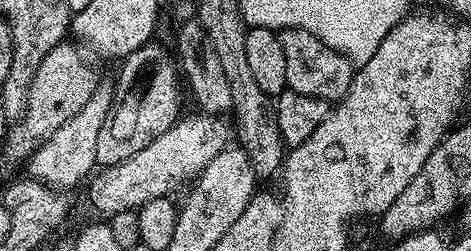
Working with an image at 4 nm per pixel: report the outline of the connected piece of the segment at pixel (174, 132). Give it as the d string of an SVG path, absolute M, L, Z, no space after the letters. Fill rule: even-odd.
M194 112L191 118L179 117L174 126L164 132L164 136L156 136L156 140L152 140L148 148L140 148L136 156L99 169L88 182L91 204L98 206L102 216L125 210L137 211L139 206L148 204L148 200L167 197L173 186L185 187L193 183L202 169L212 164L212 160L216 160L216 156L231 145L232 126L226 120L225 117L211 116L205 112Z

